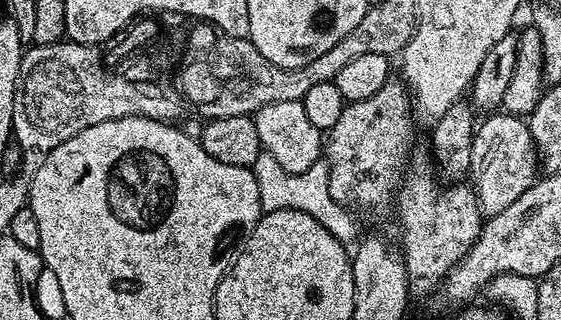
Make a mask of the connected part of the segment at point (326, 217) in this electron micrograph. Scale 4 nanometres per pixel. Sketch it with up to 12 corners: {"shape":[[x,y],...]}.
{"shape":[[263,149],[253,167],[264,212],[315,217],[341,243],[356,216],[331,197],[329,167],[290,174]]}

